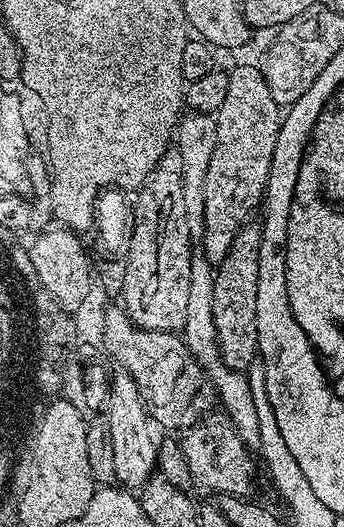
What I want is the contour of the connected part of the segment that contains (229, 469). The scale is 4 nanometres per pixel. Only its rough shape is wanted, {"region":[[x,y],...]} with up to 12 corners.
{"region":[[226,417],[182,432],[196,484],[247,497],[256,456]]}

